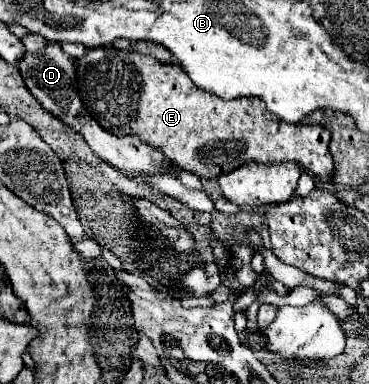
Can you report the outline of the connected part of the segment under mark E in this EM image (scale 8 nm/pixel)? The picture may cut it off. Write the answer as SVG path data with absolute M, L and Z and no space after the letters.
M100 47L100 49L90 49L86 55L76 59L76 81L84 107L106 131L114 135L124 135L124 131L134 133L150 147L164 151L164 155L170 157L180 169L190 171L202 179L216 179L240 167L242 163L250 161L258 163L294 161L322 181L328 181L332 173L334 163L328 151L330 135L324 127L304 125L304 123L288 125L276 119L276 115L268 111L266 103L256 97L224 101L196 87L188 79L188 75L180 71L180 65L164 65L140 53L124 53L116 47L106 47L106 49Z

